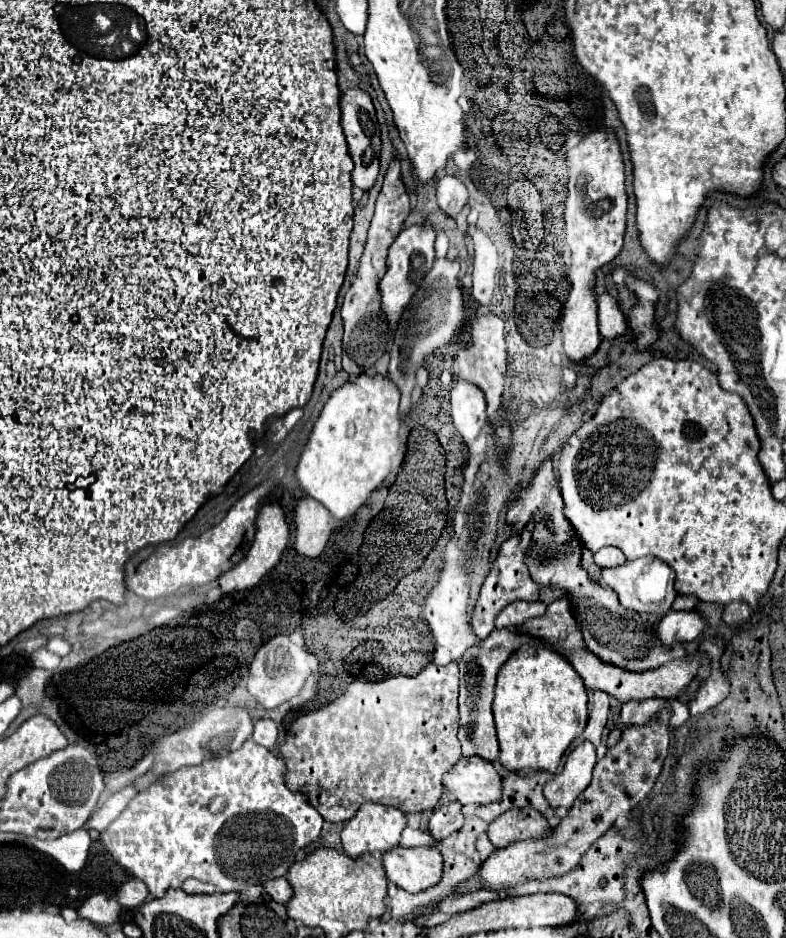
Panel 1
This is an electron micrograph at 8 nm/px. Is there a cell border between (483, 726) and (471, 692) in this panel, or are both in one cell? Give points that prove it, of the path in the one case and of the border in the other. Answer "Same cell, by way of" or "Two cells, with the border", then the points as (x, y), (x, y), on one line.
Same cell, by way of (481, 708)

